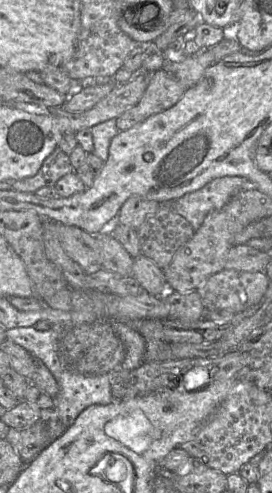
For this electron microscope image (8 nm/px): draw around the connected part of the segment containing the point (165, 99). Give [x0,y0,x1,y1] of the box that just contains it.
[116,69,187,131]

